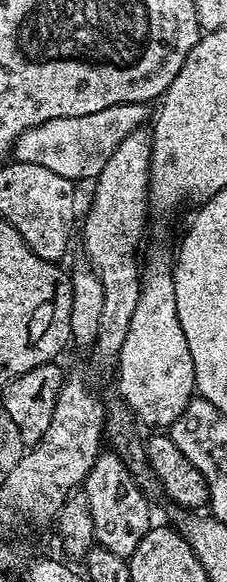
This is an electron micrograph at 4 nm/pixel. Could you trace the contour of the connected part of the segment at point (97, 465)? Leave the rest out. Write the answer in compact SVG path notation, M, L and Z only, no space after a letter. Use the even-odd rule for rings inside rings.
M101 452L94 460L94 468L84 478L82 493L90 504L90 517L94 519L94 539L114 555L129 559L142 544L142 536L154 525L148 498L140 491L141 483L126 468L114 452Z

